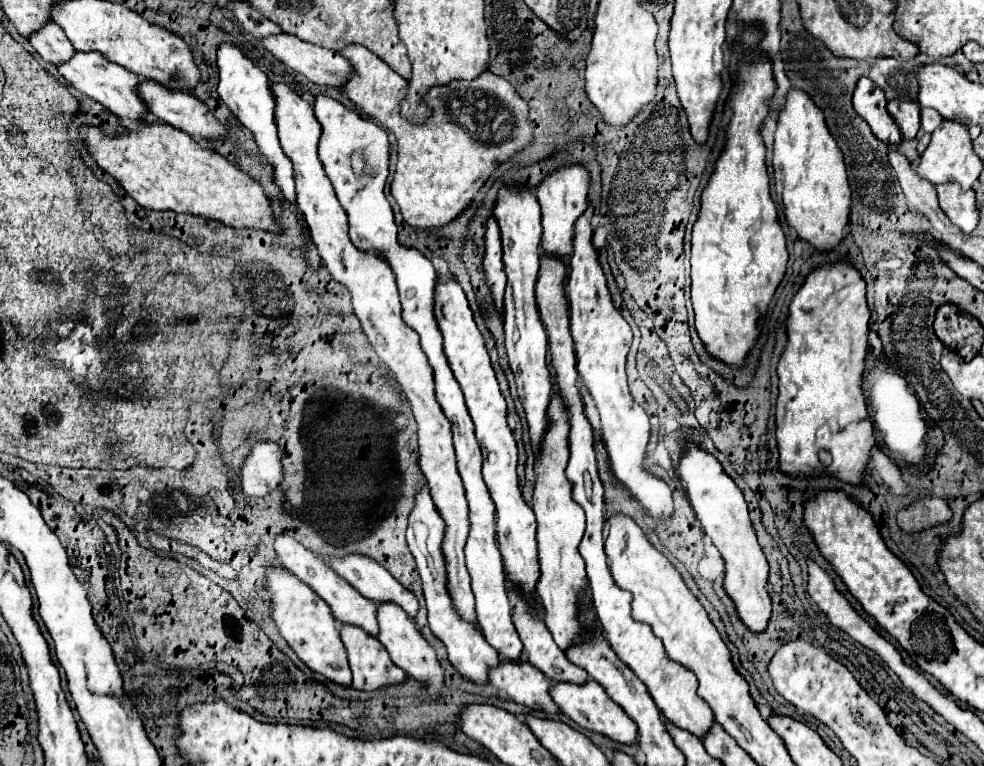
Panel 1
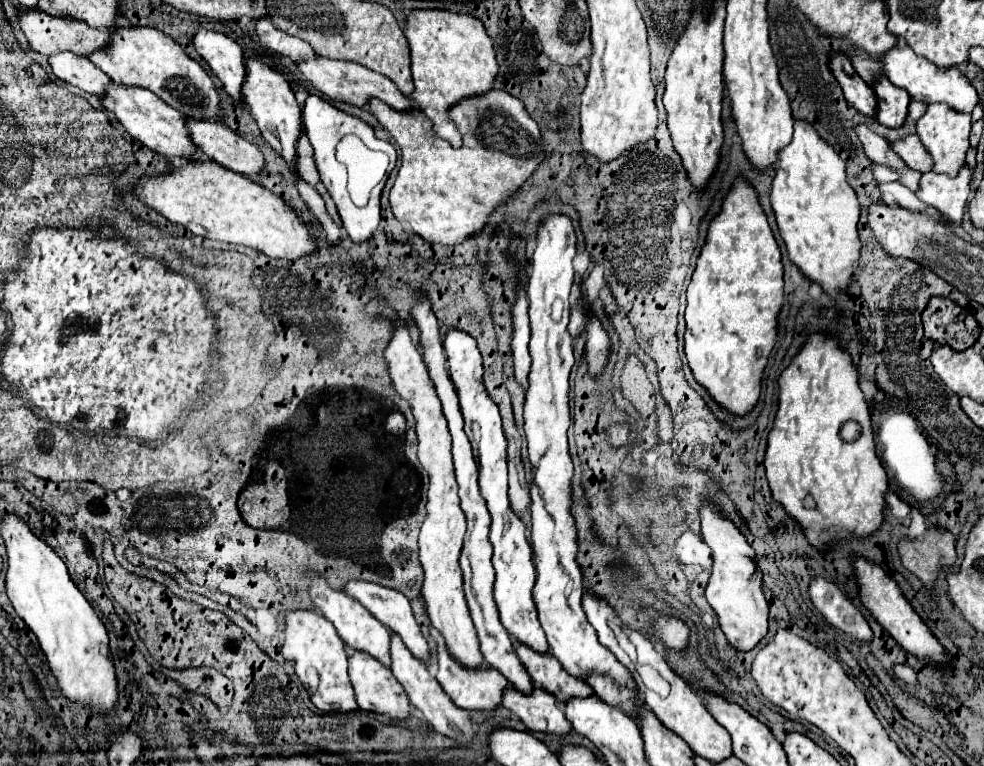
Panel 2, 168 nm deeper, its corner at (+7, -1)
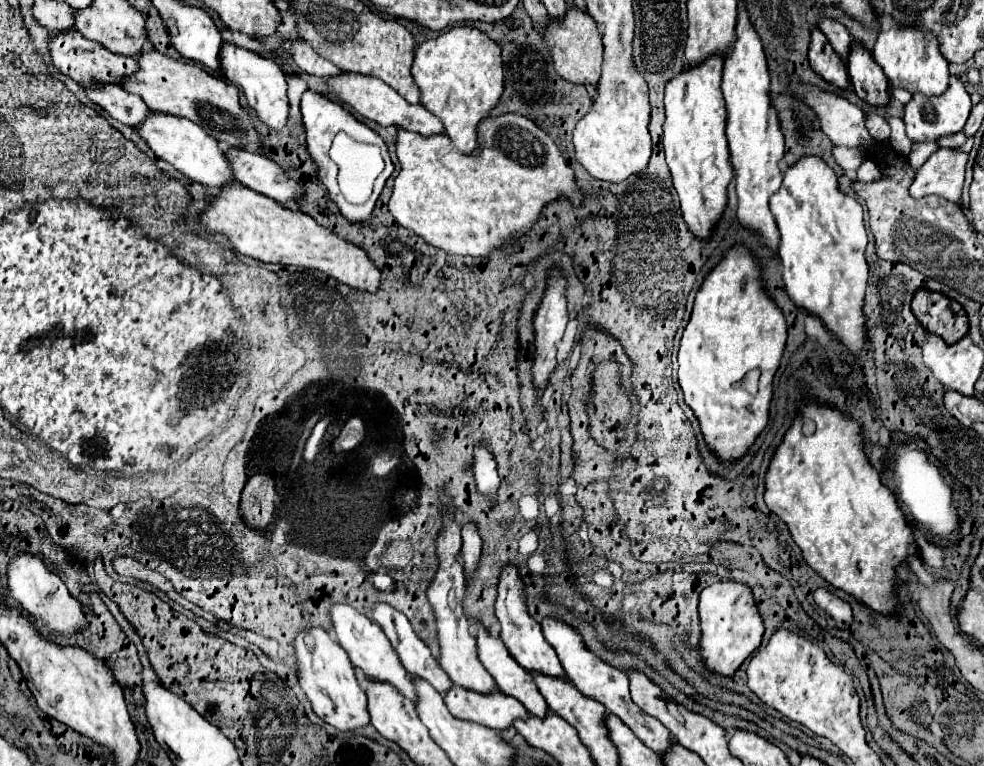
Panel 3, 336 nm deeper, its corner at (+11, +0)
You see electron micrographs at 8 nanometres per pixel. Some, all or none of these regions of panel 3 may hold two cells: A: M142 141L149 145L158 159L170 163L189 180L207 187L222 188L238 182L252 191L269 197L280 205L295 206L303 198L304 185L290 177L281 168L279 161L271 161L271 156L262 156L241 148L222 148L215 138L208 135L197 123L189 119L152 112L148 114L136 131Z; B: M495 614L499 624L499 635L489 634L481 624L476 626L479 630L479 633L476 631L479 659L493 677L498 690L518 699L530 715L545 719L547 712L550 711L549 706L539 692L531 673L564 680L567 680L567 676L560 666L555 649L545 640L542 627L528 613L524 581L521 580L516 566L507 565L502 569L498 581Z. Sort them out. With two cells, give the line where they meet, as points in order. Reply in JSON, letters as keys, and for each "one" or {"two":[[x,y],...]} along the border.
{"A":{"two":[[225,149],[224,152],[236,181]]},"B":{"two":[[499,635],[510,656],[530,673]]}}

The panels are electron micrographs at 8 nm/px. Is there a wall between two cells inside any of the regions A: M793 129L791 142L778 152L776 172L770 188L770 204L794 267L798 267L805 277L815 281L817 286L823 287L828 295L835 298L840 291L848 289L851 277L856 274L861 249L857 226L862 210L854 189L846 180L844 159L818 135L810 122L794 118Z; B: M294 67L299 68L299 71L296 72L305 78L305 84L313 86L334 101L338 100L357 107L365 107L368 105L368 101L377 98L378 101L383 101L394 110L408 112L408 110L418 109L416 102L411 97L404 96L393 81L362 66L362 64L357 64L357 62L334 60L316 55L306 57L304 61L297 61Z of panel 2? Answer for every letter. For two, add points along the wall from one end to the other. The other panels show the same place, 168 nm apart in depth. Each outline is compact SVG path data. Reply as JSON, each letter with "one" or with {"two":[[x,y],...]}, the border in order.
{"A":"one","B":"one"}

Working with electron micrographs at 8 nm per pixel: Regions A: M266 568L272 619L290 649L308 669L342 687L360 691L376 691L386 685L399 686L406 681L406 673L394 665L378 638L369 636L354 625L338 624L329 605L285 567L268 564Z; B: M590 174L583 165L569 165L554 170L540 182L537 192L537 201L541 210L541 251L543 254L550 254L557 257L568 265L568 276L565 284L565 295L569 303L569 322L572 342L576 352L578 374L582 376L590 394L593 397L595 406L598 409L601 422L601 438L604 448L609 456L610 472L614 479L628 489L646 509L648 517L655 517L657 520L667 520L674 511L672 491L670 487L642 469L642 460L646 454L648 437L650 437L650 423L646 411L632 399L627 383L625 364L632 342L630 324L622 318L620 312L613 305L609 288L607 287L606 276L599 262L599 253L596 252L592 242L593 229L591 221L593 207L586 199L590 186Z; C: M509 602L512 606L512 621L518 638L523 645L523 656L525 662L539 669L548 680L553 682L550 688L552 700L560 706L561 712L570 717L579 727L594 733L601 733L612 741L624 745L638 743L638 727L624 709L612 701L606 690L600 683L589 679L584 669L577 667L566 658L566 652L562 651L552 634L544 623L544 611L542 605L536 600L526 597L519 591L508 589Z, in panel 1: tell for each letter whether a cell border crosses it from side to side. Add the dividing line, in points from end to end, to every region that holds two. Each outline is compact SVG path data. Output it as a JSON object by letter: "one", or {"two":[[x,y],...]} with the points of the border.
{"A":{"two":[[338,624],[339,637],[345,648],[352,675],[352,686]]},"B":{"two":[[590,205],[574,224],[573,250],[568,264]]},"C":{"two":[[589,680],[581,684],[553,684]]}}

